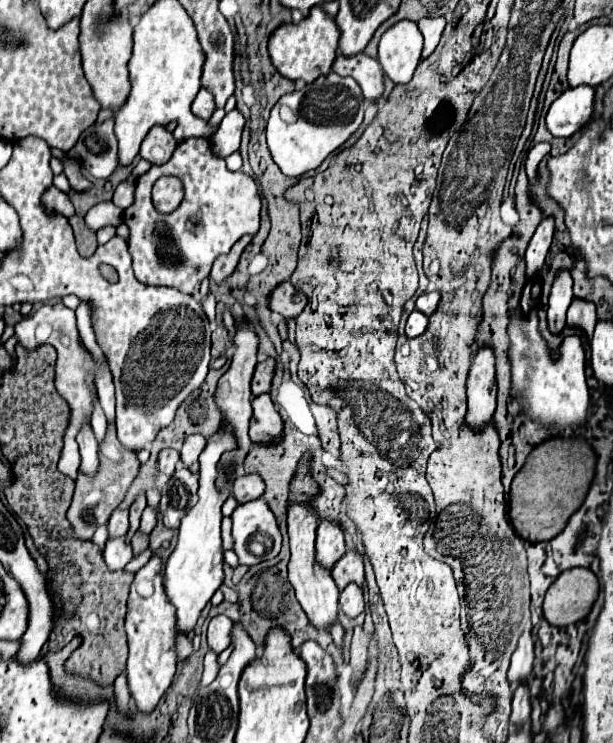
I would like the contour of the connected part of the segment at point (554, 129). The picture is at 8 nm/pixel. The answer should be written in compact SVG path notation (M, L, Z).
M587 85L577 89L567 89L561 97L557 97L545 117L545 125L553 137L571 137L579 131L593 113L595 91Z

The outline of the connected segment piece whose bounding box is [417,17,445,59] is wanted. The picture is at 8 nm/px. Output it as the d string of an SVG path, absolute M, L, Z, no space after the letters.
M425 17L425 19L421 19L417 25L419 25L419 31L423 33L423 39L425 39L421 59L427 59L427 57L435 51L437 43L439 43L439 39L441 39L441 33L443 33L443 29L445 29L445 17L439 17L439 19Z

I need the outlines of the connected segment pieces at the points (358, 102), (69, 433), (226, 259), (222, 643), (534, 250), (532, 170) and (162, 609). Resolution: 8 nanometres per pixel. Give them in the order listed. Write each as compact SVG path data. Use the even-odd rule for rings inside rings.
M337 73L319 77L305 89L283 95L279 103L273 107L267 123L267 145L273 161L287 177L301 177L317 169L329 153L339 149L361 127L363 113L365 107L363 95L359 93L359 85L353 81L353 77L341 77ZM281 105L293 111L293 123L285 123L281 119Z
M55 303L55 305L41 305L35 313L31 313L29 317L23 317L17 325L15 325L15 337L19 339L19 343L25 349L37 349L43 343L49 343L57 349L57 375L55 375L55 387L57 393L67 401L69 409L71 409L71 417L69 417L69 425L63 433L63 451L61 451L61 459L59 459L59 469L69 475L69 477L77 477L77 469L79 469L79 445L75 441L81 425L91 417L93 411L93 403L91 403L91 389L93 389L93 361L91 355L79 345L79 331L77 331L77 323L75 323L75 311L67 309L63 303Z
M243 235L243 237L231 247L231 251L229 251L227 255L219 255L219 257L215 259L213 269L211 269L211 279L213 279L213 281L223 281L223 279L227 279L227 277L235 271L237 261L239 261L243 249L249 245L249 241L251 241L251 235Z
M217 615L211 619L209 629L207 629L207 643L209 649L215 653L225 651L231 645L231 629L233 629L233 621L225 615Z
M543 219L527 247L527 253L525 253L525 261L527 261L527 279L535 279L543 267L543 261L545 261L545 255L549 251L549 245L551 245L551 239L553 239L553 219Z
M542 142L533 146L527 153L525 160L525 170L530 180L538 178L538 165L545 155L549 154L551 145L546 142Z
M153 555L145 567L135 573L131 583L129 595L129 611L125 619L125 631L129 637L129 659L127 659L127 677L129 677L129 691L135 699L135 705L143 713L151 713L161 695L169 689L175 671L177 671L177 651L175 651L175 637L179 635L175 607L169 603L165 589L163 589L163 575L161 575L161 557ZM149 583L151 593L143 595L141 585Z

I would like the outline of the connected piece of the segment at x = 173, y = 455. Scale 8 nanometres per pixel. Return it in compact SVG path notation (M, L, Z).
M163 449L163 451L159 453L157 465L159 465L159 471L161 471L163 475L171 477L171 475L175 473L177 463L179 463L179 453L177 453L175 449Z

